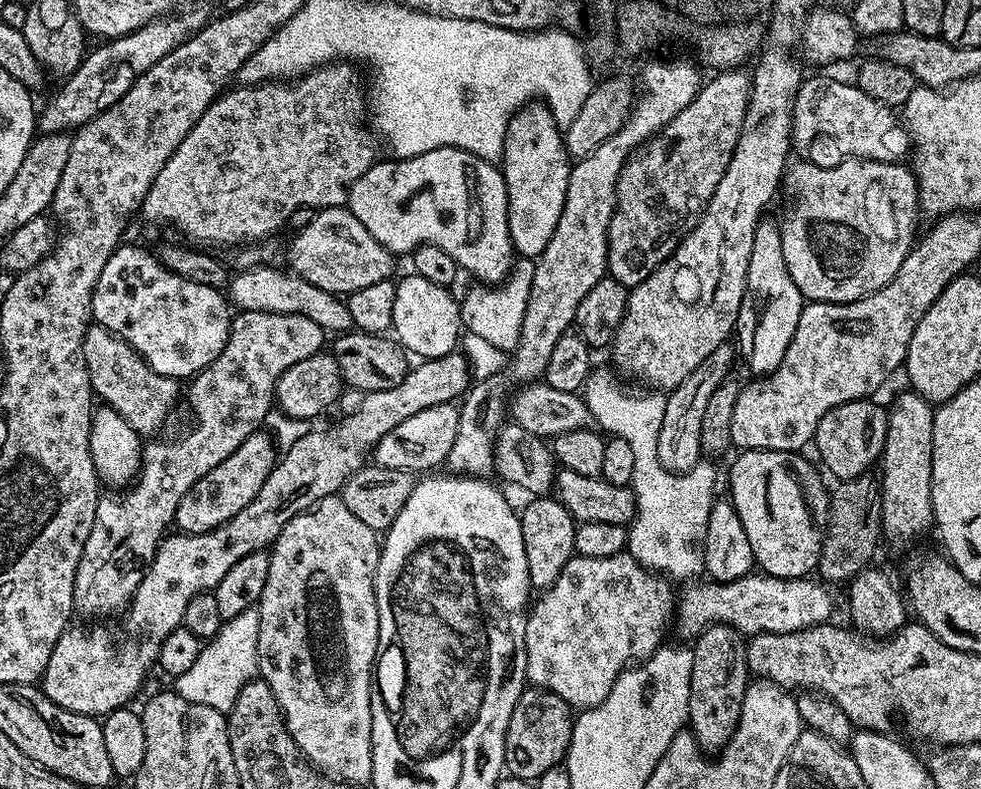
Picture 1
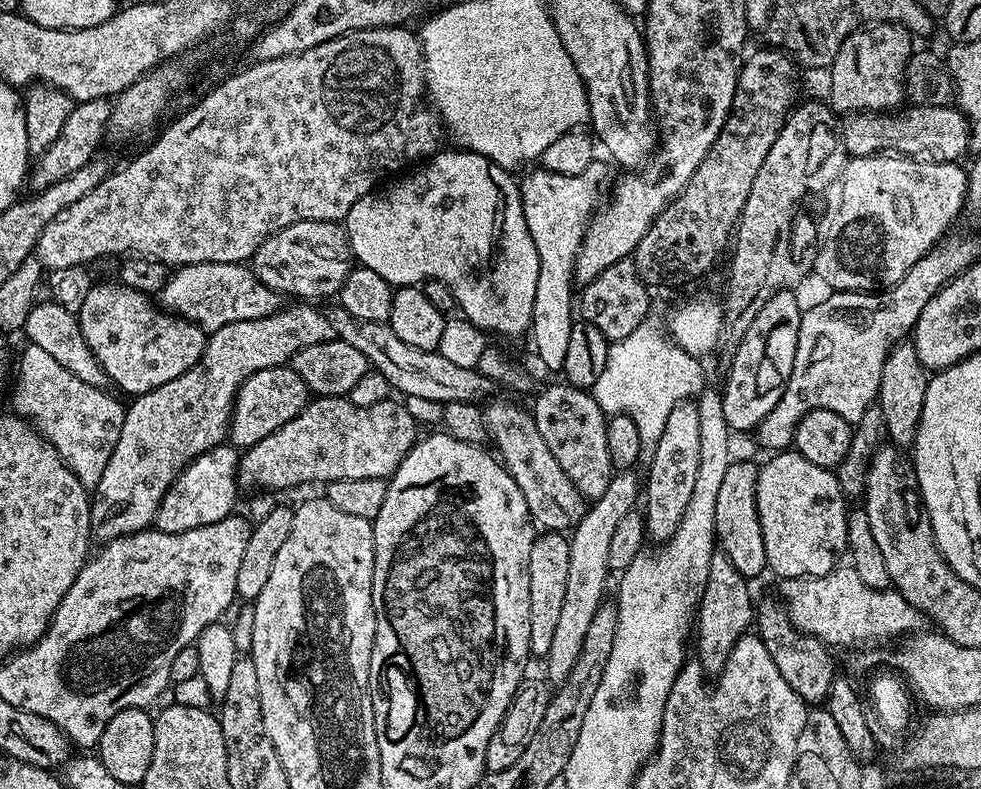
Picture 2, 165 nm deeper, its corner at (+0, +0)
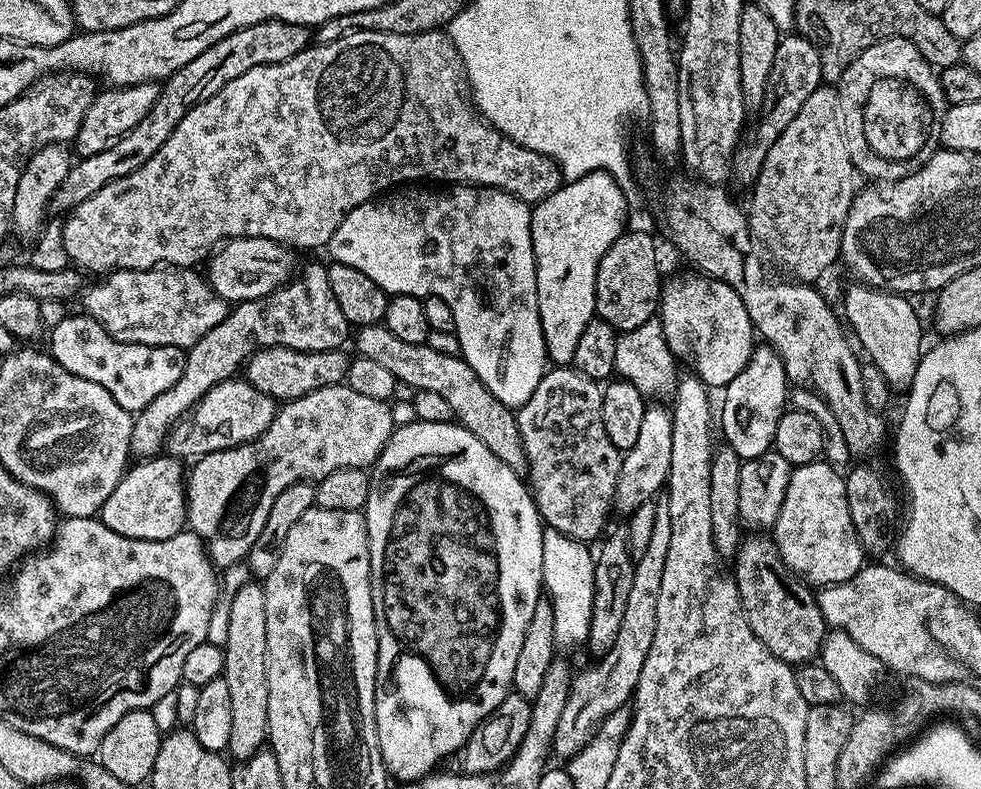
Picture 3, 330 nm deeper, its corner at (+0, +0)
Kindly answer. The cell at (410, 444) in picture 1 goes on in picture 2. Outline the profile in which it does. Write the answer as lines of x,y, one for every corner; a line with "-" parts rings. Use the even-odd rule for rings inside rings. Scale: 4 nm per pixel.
316,396
309,399
305,408
301,410
296,418
291,418
280,429
274,430
266,438
262,438
256,445
250,445
243,449
238,465
238,484
241,489
249,490
277,490
276,488
296,488
299,484
320,484
327,486
332,480
341,480
342,478
388,478
393,472
398,470
402,458
406,458
409,450
416,445
418,433
416,433
416,420
399,404
396,400
376,400
373,404
355,404
352,398
348,396

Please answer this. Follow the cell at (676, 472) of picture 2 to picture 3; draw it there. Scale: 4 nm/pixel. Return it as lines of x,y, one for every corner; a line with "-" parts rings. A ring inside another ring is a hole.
657,507
650,546
646,546
646,554
642,554
642,558
634,561
634,583
626,597
626,611
622,613
618,638
614,638
614,646
610,646
608,653
595,661
593,668
585,672
577,671
573,675
572,692
566,698
566,710
562,710
562,718
556,727
555,755
563,758
575,756
576,751
587,741
584,730
595,729
609,713
623,707
633,697
642,666
646,662
646,654
650,654
650,642
654,642
654,630
658,622
658,590
662,590
662,570
666,570
666,550
670,550
671,533
667,507

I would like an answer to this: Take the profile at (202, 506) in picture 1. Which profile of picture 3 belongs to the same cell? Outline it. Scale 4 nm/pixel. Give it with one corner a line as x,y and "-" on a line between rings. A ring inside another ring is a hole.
161,454
141,459
133,463
124,473
124,477
114,486
114,494
106,498
100,508
98,519
114,534
122,534
131,540
165,540
174,538
186,528
186,468
171,454

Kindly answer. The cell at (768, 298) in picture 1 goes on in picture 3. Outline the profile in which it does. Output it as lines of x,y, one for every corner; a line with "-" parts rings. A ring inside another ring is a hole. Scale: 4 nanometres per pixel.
771,346
753,347
752,357
746,362
746,366
742,370
742,374
738,374
738,378
734,378
723,389
724,405
718,408
718,428
724,431
727,447
734,450
734,454
738,454
743,461
750,458
758,458
762,454
766,454
776,442
776,431
778,430
778,422
780,415
786,410
786,401
790,396
790,377
784,370
784,363
780,361
780,355

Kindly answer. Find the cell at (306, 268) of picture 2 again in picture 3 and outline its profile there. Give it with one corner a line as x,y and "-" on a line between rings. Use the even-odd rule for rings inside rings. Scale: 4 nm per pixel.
246,236
229,240
215,249
207,265
209,268
208,272
206,271
206,279
212,289
226,301
239,302
262,298
272,293
275,288
289,283
293,275
291,254
293,255
285,245
266,238

